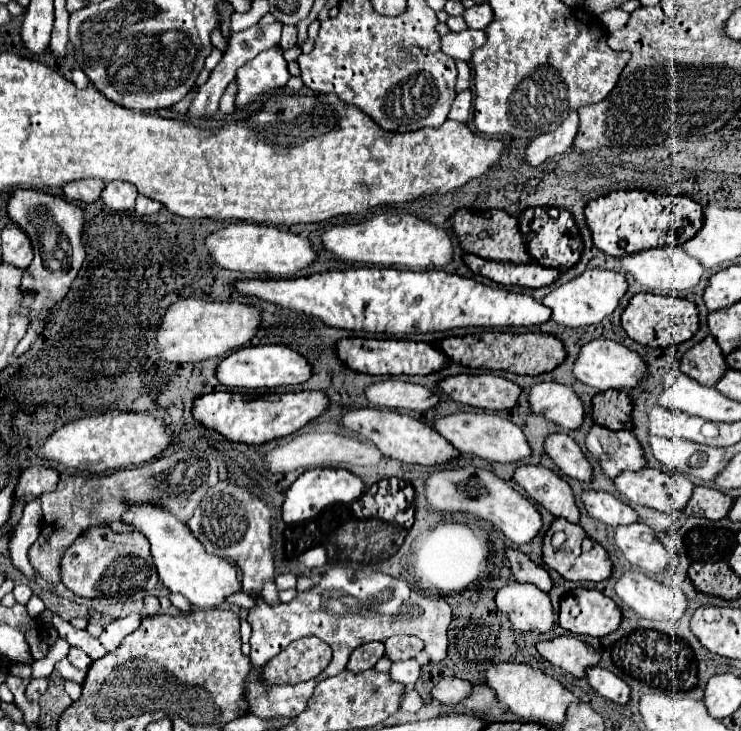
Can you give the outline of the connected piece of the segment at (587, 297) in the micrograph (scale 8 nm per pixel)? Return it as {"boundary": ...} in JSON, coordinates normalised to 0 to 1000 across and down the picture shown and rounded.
{"boundary":[[[795,368],[781,379],[746,395],[741,404],[730,409],[730,415],[746,425],[744,436],[749,442],[762,447],[787,447],[787,445],[808,442],[811,436],[825,431],[843,398],[846,398],[846,382],[838,373],[819,368]]]}

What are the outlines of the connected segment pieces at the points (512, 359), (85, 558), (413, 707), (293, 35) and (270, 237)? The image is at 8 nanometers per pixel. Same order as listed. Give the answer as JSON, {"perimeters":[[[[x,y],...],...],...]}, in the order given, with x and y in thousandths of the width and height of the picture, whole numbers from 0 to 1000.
{"perimeters":[[[[641,456],[628,461],[603,461],[584,469],[611,497],[638,505],[673,505],[700,513],[727,513],[749,505],[762,491],[760,469],[735,456]]],[[[123,721],[115,726],[85,759],[82,767],[82,795],[107,817],[169,817],[185,808],[204,808],[215,798],[209,773],[204,770],[204,754],[198,735],[182,729],[152,729],[147,721]]],[[[549,940],[549,948],[547,948],[544,962],[541,962],[541,970],[549,973],[549,975],[563,975],[568,967],[571,967],[571,953],[557,940]]],[[[382,34],[382,48],[379,48],[379,64],[390,67],[401,59],[401,37],[395,34]]],[[[314,305],[293,313],[277,324],[277,338],[282,352],[304,368],[317,368],[328,373],[360,373],[387,379],[398,371],[420,363],[425,357],[425,346],[420,341],[417,327],[409,327],[387,313],[368,308],[347,308],[347,305]]]]}

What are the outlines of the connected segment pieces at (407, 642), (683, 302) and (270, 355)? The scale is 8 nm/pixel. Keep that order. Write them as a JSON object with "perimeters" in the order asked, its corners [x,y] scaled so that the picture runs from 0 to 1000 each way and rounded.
{"perimeters":[[[[533,869],[520,877],[520,899],[528,904],[544,904],[560,899],[571,888],[571,877],[555,869]]],[[[860,401],[849,409],[849,417],[838,431],[838,445],[846,453],[846,458],[865,472],[906,475],[935,461],[935,456],[943,447],[943,425],[938,415],[927,409],[906,404],[884,404],[884,401]]],[[[347,472],[347,475],[328,475],[304,488],[293,505],[290,516],[298,527],[304,529],[333,529],[333,532],[347,532],[347,529],[387,529],[387,527],[401,527],[409,524],[420,516],[420,502],[409,491],[409,486],[393,480],[390,475],[382,472]]]]}

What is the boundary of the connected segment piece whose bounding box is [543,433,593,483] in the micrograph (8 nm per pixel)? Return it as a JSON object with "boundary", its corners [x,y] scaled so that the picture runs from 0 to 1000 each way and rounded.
{"boundary":[[[749,592],[741,595],[733,606],[735,620],[746,628],[746,633],[768,653],[781,655],[787,661],[798,658],[800,639],[789,628],[784,611],[765,595],[765,592]]]}

